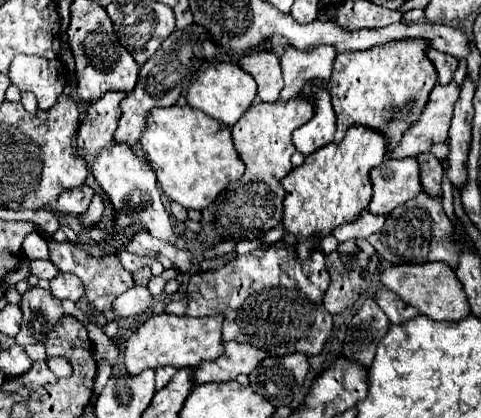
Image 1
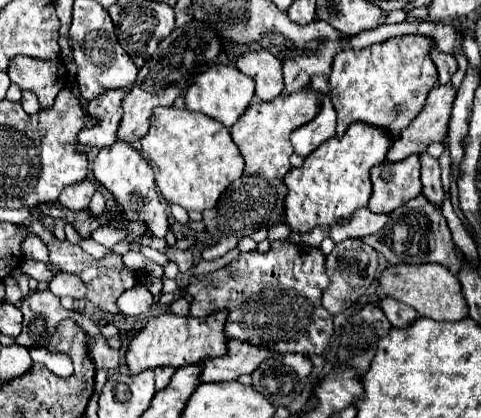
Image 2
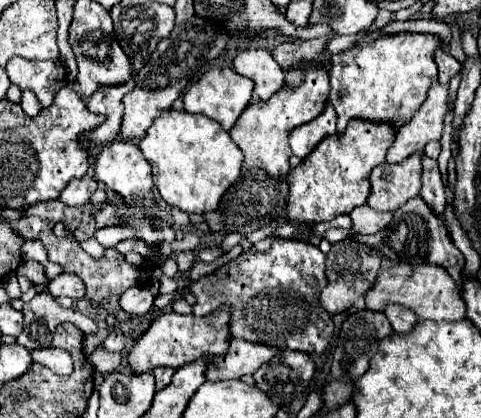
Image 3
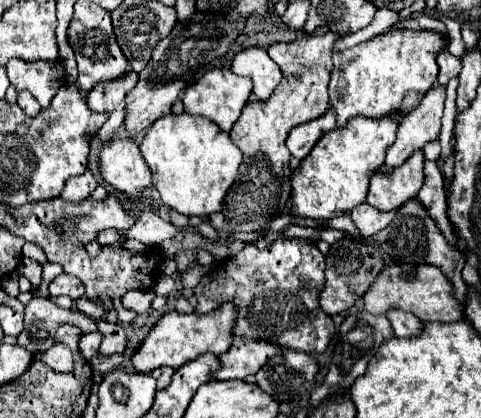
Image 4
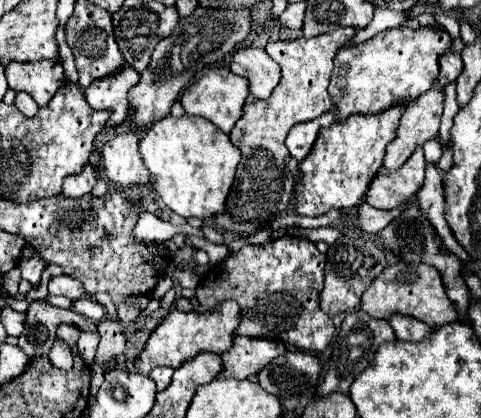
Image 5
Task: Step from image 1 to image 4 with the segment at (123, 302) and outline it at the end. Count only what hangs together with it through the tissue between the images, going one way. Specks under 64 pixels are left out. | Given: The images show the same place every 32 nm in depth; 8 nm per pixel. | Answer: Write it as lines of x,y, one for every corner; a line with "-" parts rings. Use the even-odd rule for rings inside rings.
128,290
122,296
122,306
128,310
134,310
136,314
146,314
150,310
150,304
154,300
154,292
150,290

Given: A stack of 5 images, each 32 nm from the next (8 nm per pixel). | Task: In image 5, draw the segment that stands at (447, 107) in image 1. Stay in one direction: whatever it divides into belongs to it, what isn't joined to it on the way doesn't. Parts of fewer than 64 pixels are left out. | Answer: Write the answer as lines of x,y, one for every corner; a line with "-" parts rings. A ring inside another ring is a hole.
430,88
426,94
418,96
402,114
398,136
386,148
384,170
398,170
410,154
422,146
426,140
438,138
440,116
444,106
444,92
442,88

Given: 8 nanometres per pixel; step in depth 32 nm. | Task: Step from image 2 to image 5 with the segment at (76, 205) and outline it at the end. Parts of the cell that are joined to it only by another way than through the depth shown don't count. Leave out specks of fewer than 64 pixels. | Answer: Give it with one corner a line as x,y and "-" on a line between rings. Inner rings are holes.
86,164
80,174
68,176
68,178
64,180
62,196
66,196
66,198
80,198
80,196
86,196
88,192
92,192
94,186
96,186
94,170
90,168
90,164

